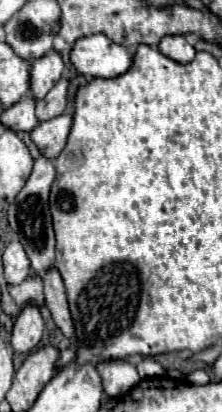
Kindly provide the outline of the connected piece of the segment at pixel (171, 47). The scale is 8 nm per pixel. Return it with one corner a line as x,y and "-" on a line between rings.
167,35
159,43
159,51
177,63
189,63
195,57
193,45
183,35

